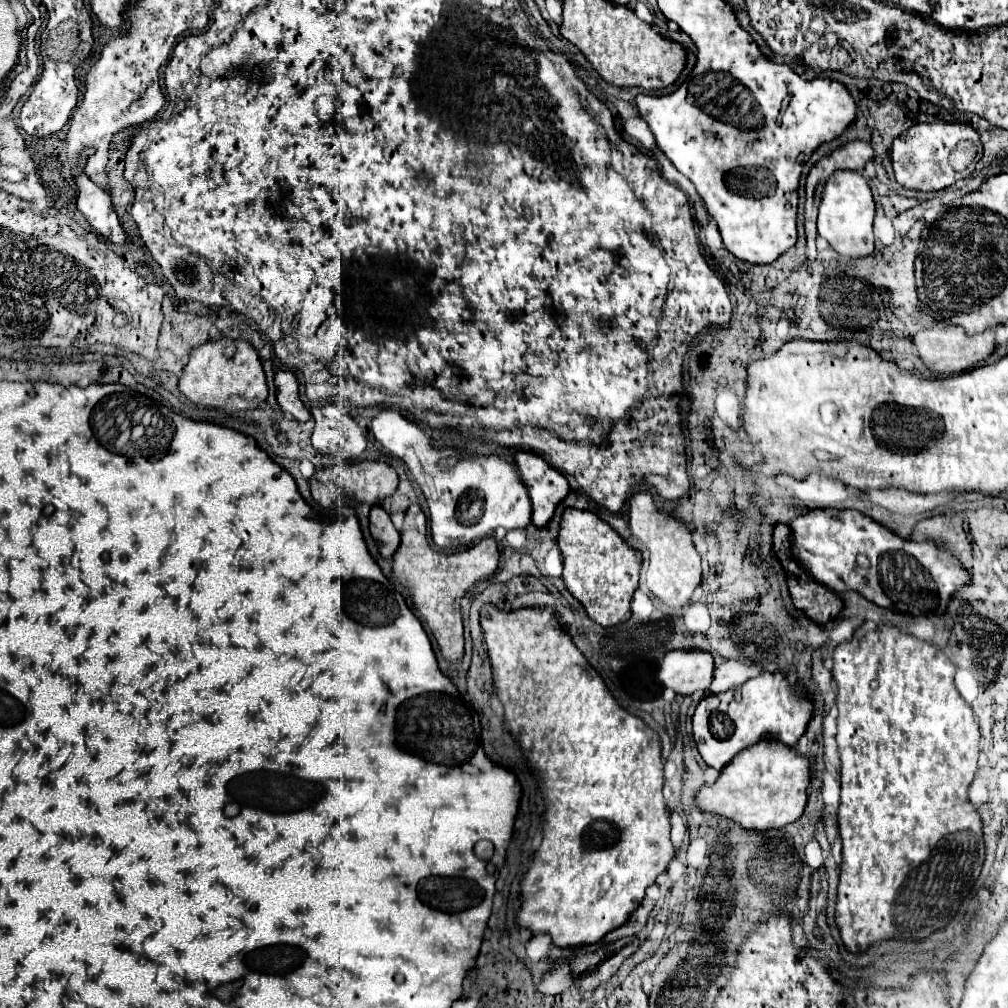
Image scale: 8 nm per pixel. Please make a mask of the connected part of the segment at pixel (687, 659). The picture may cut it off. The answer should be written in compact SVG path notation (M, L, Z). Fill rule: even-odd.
M702 649L670 651L658 671L658 681L676 691L678 695L692 695L706 691L714 673L712 655Z

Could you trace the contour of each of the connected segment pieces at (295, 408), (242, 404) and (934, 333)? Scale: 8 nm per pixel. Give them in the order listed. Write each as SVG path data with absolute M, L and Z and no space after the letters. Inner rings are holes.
M282 369L276 371L274 385L276 385L276 393L278 393L278 405L288 417L292 417L300 423L304 423L312 417L310 411L304 407L304 403L298 397L298 381L292 371L282 371Z
M228 339L218 341L206 341L190 351L190 361L186 363L182 377L178 381L180 391L194 403L220 407L224 411L240 411L240 409L254 409L268 397L266 387L266 375L262 371L260 357L256 349L248 343L238 339L238 353L236 357L228 359L222 355L222 347L228 343Z
M962 327L926 329L926 331L918 331L912 337L912 343L918 351L918 357L930 371L952 375L952 373L962 373L962 371L974 367L976 363L984 361L994 351L994 329L988 329L986 333L978 333L972 337L968 337Z

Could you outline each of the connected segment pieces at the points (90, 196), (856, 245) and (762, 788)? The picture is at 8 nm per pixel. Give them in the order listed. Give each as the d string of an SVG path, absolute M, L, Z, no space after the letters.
M84 149L78 157L78 171L76 171L76 185L78 185L78 209L86 215L88 223L110 243L124 243L126 233L120 227L118 215L112 207L112 197L106 189L98 187L90 177L84 173L86 159L92 155L90 149Z
M838 171L834 173L824 187L822 203L818 211L818 235L826 239L832 249L846 257L866 257L874 251L872 235L874 219L874 199L872 191L860 171Z
M758 741L758 745L750 745L742 749L742 753L738 753L738 757L734 757L734 761L730 761L730 765L722 769L714 785L702 787L696 795L696 803L704 811L712 811L716 815L740 823L744 829L766 831L766 829L784 827L802 817L808 801L808 785L810 785L810 763L796 747L782 745L782 741Z

